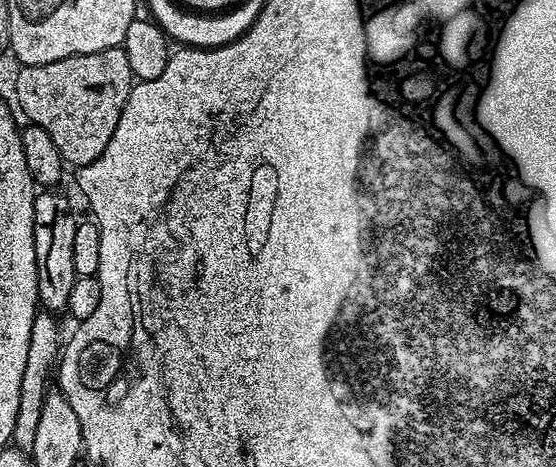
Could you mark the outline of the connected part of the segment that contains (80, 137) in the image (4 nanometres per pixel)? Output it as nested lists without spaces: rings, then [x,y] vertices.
[[[122,46],[105,48],[101,52],[89,52],[69,56],[65,60],[53,60],[53,64],[22,65],[17,81],[17,106],[23,109],[26,121],[33,126],[45,128],[57,144],[57,152],[61,152],[64,163],[78,168],[85,164],[93,164],[109,140],[113,140],[113,132],[117,132],[117,120],[121,120],[121,112],[125,108],[125,100],[129,100],[129,92],[133,85],[133,75],[129,68],[129,56],[125,56]]]

